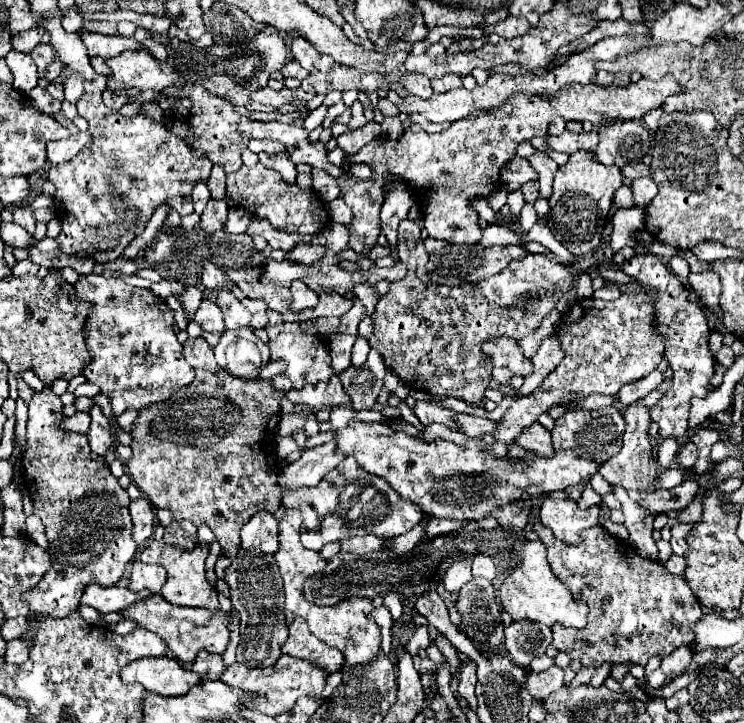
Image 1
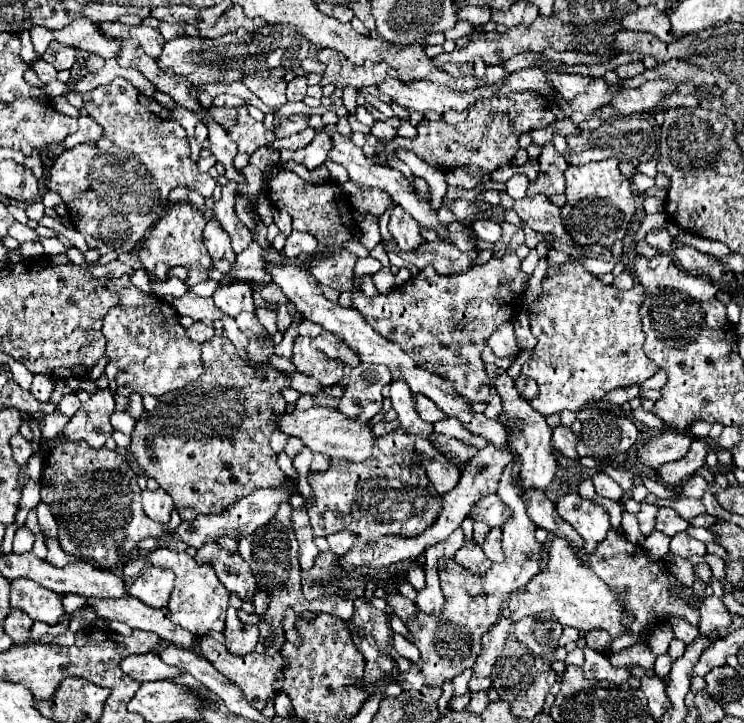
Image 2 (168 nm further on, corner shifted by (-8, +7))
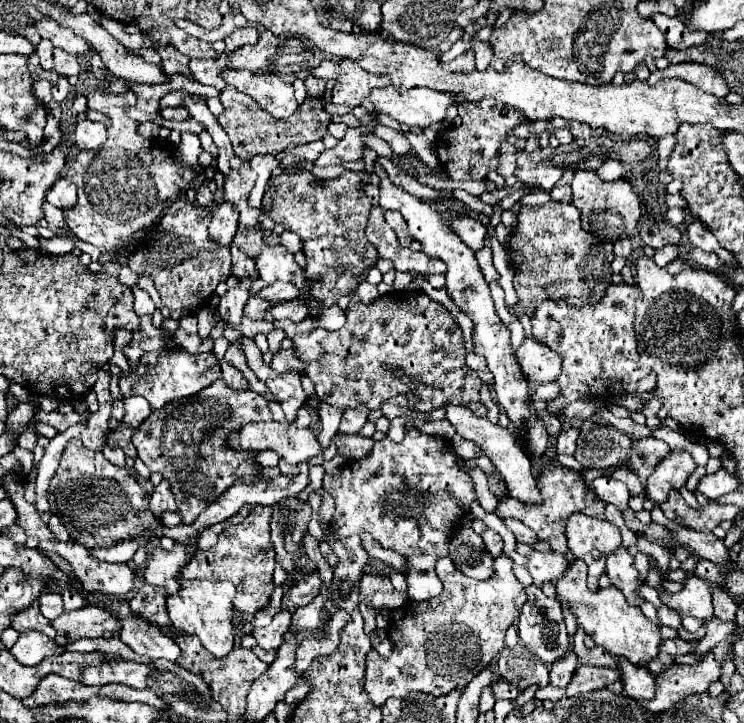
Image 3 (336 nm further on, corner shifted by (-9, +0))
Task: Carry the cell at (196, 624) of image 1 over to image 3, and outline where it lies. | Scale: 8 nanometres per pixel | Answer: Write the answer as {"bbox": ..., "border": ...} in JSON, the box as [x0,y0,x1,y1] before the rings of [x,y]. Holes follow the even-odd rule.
{"bbox":[51,605,123,647],"border":[[[85,605],[81,609],[63,613],[61,617],[53,619],[51,625],[57,631],[55,643],[61,647],[77,641],[81,637],[101,637],[105,631],[119,635],[121,627],[123,627],[119,617],[115,617],[113,613],[109,613],[97,605]]]}

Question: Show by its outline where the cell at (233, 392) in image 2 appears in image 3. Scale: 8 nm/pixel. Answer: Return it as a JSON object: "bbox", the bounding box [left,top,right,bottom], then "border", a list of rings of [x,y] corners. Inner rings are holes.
{"bbox":[133,379,271,523],"border":[[[217,379],[197,395],[167,403],[153,411],[135,429],[133,445],[149,471],[161,473],[163,479],[171,483],[183,523],[193,523],[231,485],[239,481],[257,483],[267,479],[261,475],[263,467],[255,459],[257,451],[229,447],[229,435],[237,435],[247,423],[271,419],[271,409],[265,397],[251,389],[235,391],[223,379]]]}

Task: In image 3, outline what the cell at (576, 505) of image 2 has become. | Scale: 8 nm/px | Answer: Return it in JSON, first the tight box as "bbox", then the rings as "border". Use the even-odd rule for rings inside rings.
{"bbox":[565,513,621,591],"border":[[[571,513],[565,525],[567,547],[589,567],[587,585],[591,591],[599,589],[599,577],[605,573],[605,555],[621,545],[621,535],[615,525],[589,517],[583,513]]]}

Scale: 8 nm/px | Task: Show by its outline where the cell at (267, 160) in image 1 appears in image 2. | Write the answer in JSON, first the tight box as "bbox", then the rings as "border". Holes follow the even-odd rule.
{"bbox":[280,134,332,170],"border":[[[316,134],[316,138],[312,140],[312,144],[308,144],[306,148],[300,150],[280,150],[280,158],[282,160],[294,160],[298,164],[304,164],[308,170],[314,170],[316,166],[324,164],[328,160],[328,152],[332,148],[332,138],[328,134]]]}

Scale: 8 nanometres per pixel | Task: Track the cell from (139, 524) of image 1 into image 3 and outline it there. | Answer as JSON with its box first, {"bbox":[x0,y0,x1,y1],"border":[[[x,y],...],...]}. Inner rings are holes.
{"bbox":[149,479,177,517],"border":[[[165,479],[153,489],[153,493],[149,495],[149,503],[151,503],[151,511],[155,517],[161,517],[165,511],[177,511],[175,495]]]}

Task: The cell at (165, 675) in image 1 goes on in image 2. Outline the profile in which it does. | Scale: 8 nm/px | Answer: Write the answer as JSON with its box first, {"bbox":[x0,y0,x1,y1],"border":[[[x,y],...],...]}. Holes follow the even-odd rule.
{"bbox":[120,652,182,684],"border":[[[156,652],[128,656],[120,662],[120,668],[122,668],[124,674],[132,676],[140,684],[156,682],[156,680],[168,680],[168,678],[176,678],[176,676],[182,674],[180,668],[164,664],[162,658]]]}

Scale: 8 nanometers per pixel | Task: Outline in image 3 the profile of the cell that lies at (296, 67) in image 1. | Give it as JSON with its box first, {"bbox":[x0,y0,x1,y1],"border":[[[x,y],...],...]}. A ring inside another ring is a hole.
{"bbox":[312,60,340,81],"border":[[[323,60],[318,67],[313,69],[312,74],[316,78],[328,81],[331,79],[337,79],[339,71],[340,69],[338,63],[331,60]]]}

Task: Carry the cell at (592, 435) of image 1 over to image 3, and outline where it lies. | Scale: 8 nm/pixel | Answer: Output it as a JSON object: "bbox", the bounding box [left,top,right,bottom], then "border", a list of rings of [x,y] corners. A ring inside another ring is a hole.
{"bbox":[575,421,631,469],"border":[[[583,421],[579,427],[575,459],[583,469],[615,469],[621,467],[631,453],[631,437],[611,425]]]}

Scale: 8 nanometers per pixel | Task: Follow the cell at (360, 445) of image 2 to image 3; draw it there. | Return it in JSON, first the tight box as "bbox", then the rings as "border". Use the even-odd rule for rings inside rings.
{"bbox":[229,421,323,463],"border":[[[269,421],[269,423],[249,423],[241,429],[239,435],[231,435],[229,437],[229,445],[237,447],[237,449],[251,449],[251,451],[263,451],[263,449],[273,449],[275,453],[279,453],[279,457],[285,457],[287,463],[303,463],[311,457],[321,457],[323,455],[323,447],[315,435],[315,429],[305,427],[299,429],[295,427],[295,423],[277,423],[277,421]]]}

